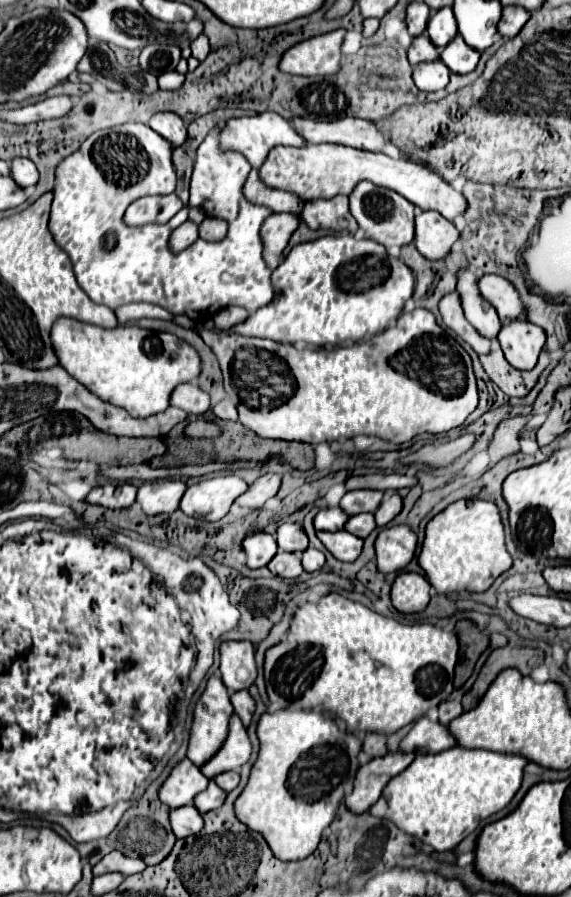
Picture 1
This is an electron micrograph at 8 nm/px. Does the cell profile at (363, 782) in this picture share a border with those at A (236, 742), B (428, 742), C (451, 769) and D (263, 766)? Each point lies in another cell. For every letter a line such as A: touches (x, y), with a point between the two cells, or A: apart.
A: apart
B: touches (406, 753)
C: touches (390, 780)
D: touches (352, 784)

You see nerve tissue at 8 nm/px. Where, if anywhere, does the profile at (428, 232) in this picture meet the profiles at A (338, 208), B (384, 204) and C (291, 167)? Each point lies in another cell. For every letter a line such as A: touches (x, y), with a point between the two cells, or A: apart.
A: apart
B: touches (414, 224)
C: touches (435, 211)

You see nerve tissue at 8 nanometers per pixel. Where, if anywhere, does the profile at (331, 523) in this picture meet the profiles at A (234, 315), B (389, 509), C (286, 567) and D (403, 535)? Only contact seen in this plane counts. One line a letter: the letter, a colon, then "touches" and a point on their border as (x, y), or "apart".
A: apart
B: apart
C: apart
D: apart

